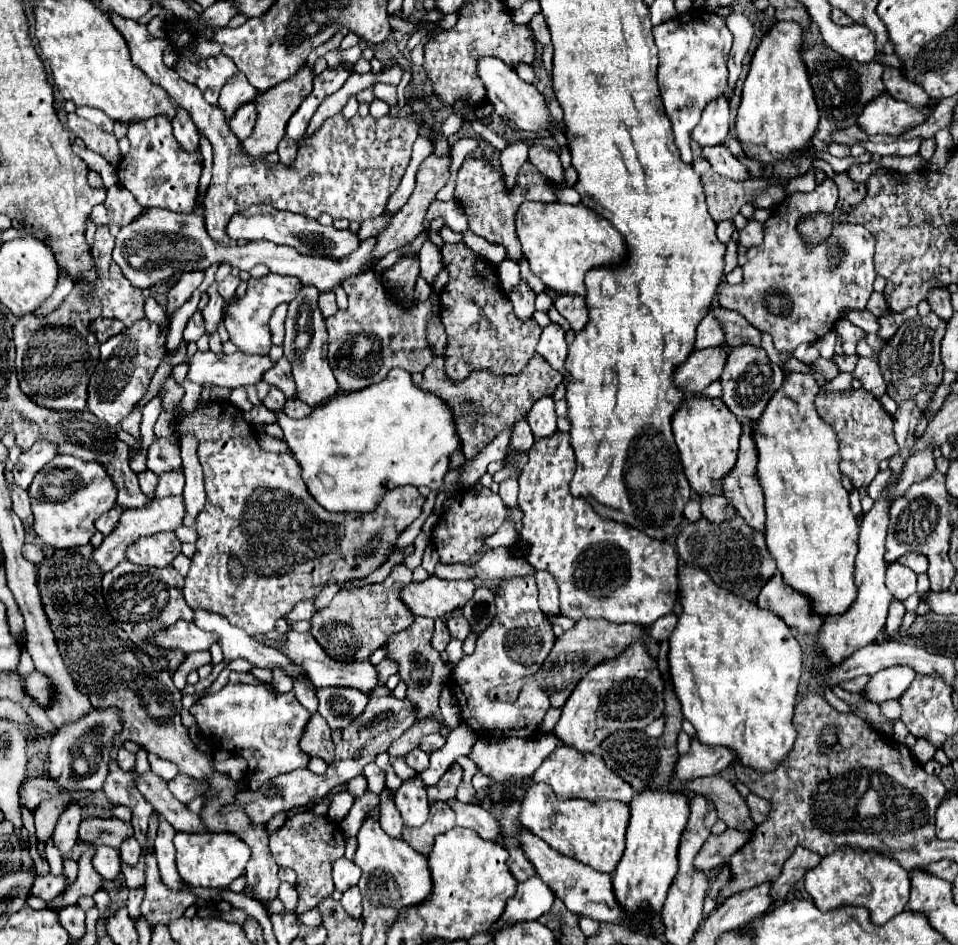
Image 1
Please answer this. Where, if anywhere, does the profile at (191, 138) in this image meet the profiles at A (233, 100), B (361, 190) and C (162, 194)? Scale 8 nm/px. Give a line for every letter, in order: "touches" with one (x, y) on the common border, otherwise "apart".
A: apart
B: touches (190, 119)
C: touches (180, 143)

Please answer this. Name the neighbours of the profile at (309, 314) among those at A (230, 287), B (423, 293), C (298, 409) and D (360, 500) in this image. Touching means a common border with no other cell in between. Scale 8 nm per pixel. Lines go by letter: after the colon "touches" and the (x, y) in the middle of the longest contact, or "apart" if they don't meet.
A: apart
B: apart
C: touches (306, 403)
D: touches (328, 400)

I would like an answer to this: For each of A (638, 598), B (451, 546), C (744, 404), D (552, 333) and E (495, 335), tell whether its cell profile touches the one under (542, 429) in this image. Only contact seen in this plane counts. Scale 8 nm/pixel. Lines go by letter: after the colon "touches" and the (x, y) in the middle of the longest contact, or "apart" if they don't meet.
A: touches (545, 437)
B: apart
C: apart
D: apart
E: apart

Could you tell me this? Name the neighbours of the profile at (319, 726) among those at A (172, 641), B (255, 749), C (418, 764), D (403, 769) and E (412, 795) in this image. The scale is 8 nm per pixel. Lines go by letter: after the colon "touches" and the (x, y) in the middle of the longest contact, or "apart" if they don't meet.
A: apart
B: touches (301, 736)
C: apart
D: apart
E: apart

